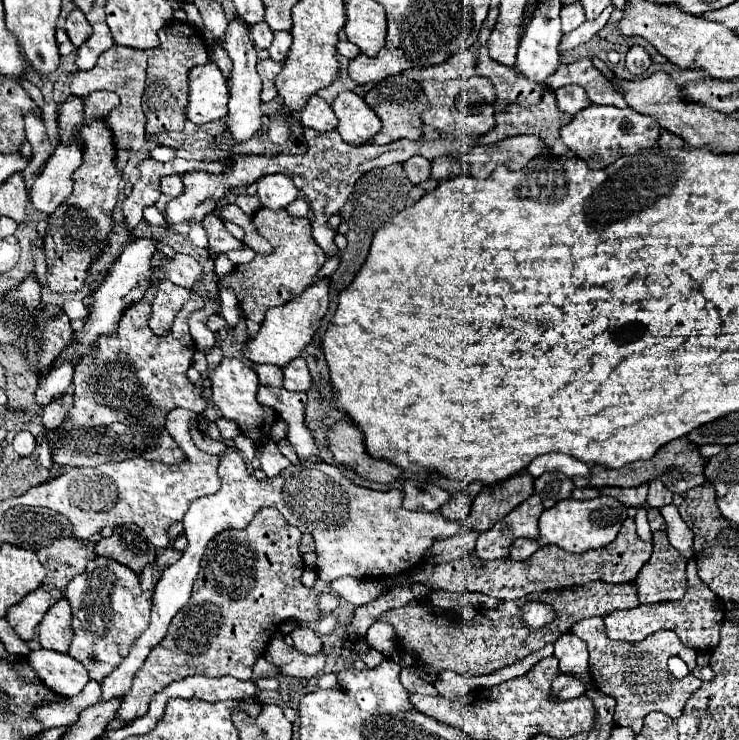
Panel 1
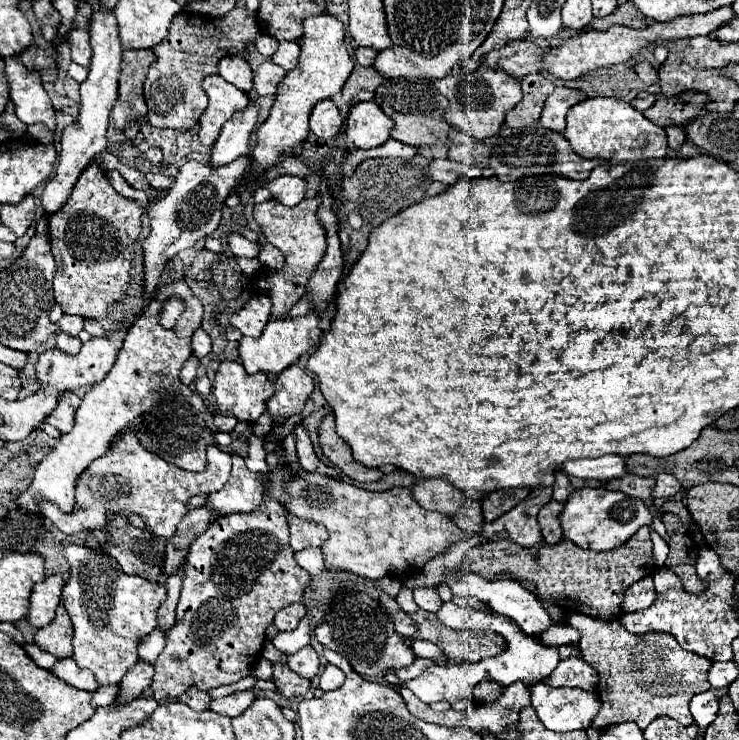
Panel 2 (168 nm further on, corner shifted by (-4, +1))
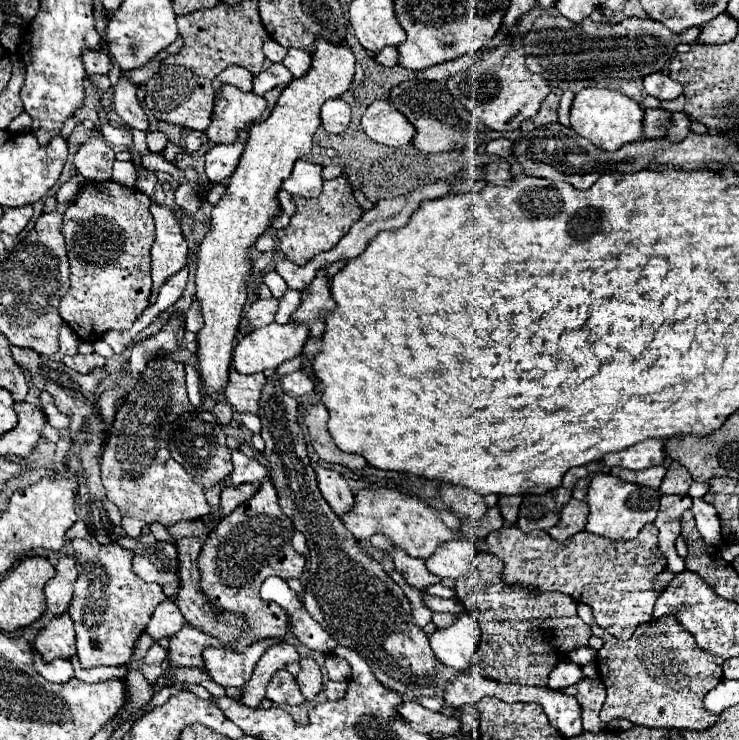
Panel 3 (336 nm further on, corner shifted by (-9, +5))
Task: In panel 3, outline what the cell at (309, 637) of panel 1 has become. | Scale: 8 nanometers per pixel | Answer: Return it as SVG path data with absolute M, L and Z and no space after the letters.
M300 656L298 664L300 664L300 672L296 676L296 682L298 682L302 694L306 696L306 700L312 700L322 690L322 672L320 672L320 666L310 656Z

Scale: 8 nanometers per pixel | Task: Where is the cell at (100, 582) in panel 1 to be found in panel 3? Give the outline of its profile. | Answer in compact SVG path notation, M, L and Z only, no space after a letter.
M94 538L72 542L78 578L68 614L74 620L76 648L82 668L124 666L134 650L134 642L146 630L156 606L166 600L158 584L148 584L132 572L132 552L120 544L100 544Z

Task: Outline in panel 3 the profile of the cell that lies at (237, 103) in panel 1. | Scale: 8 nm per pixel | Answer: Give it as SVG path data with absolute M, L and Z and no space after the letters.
M242 128L238 132L236 142L232 144L216 144L206 154L206 176L210 182L224 182L232 176L238 166L238 160L248 144L248 130Z

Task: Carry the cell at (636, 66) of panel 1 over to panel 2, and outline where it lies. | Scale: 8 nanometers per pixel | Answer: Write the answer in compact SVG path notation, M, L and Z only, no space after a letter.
M643 62L643 64L637 66L637 76L639 76L647 86L657 84L657 72L655 72L647 62Z

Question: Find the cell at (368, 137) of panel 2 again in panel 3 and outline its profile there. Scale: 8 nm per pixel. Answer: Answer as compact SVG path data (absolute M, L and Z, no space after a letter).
M372 102L362 116L362 130L378 144L402 146L414 136L414 126L388 102Z

